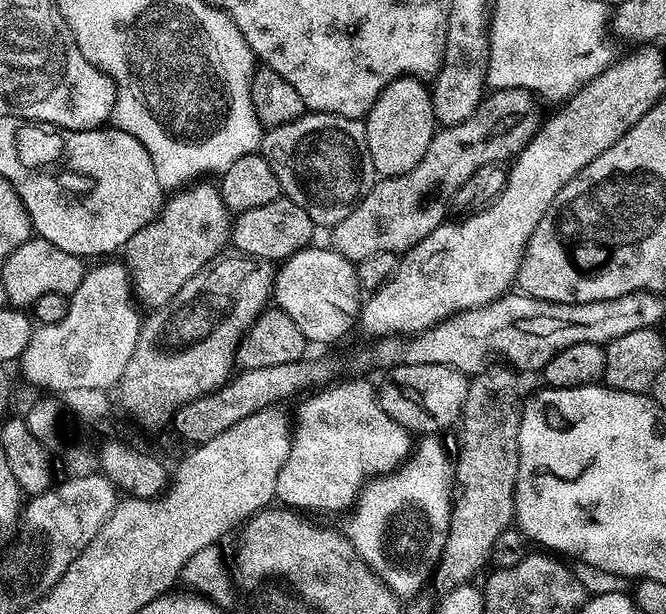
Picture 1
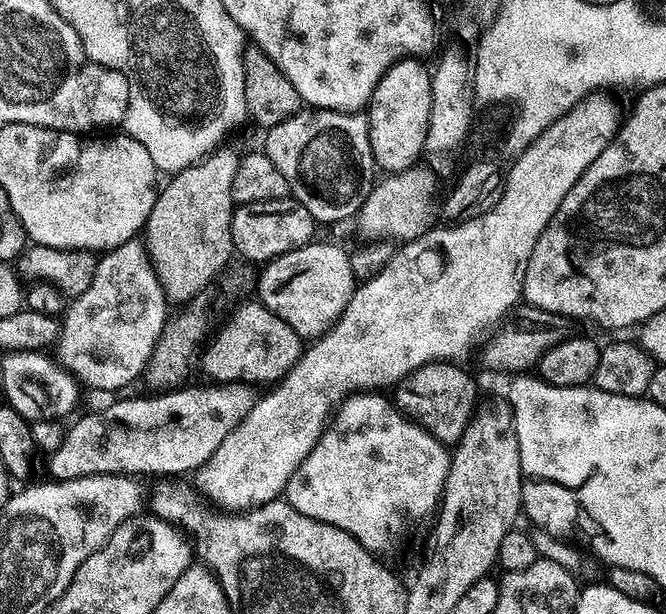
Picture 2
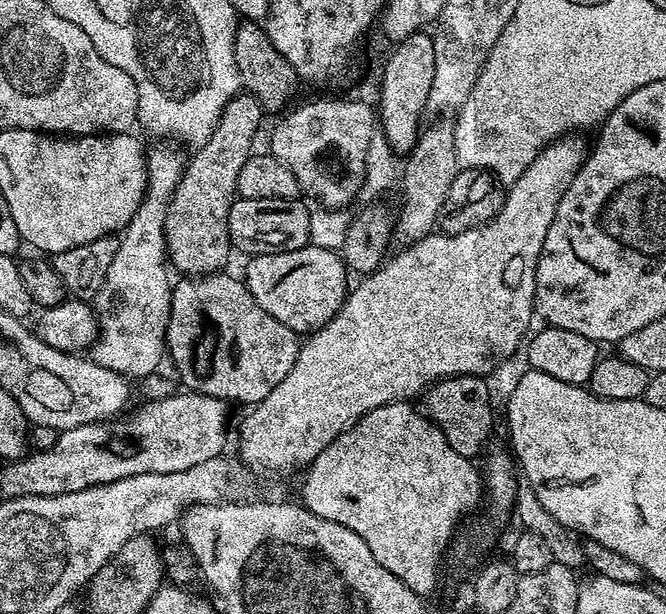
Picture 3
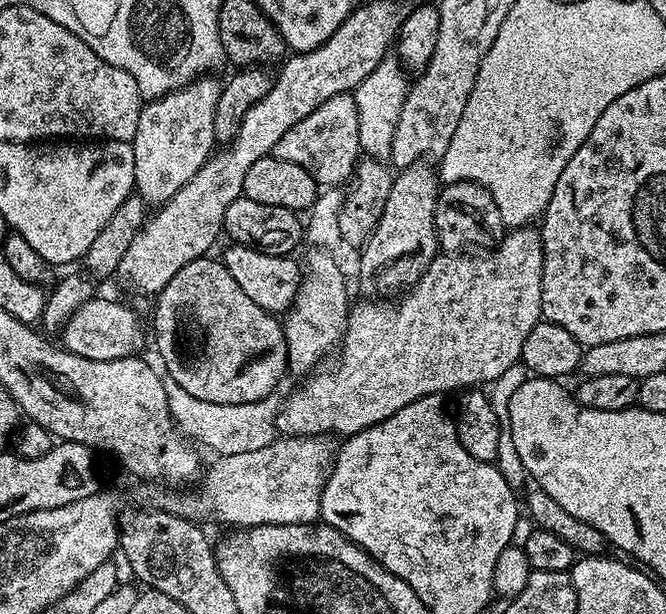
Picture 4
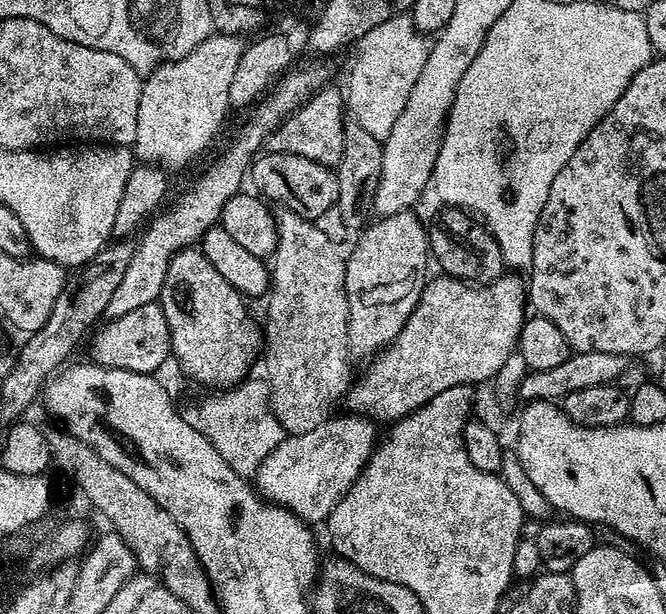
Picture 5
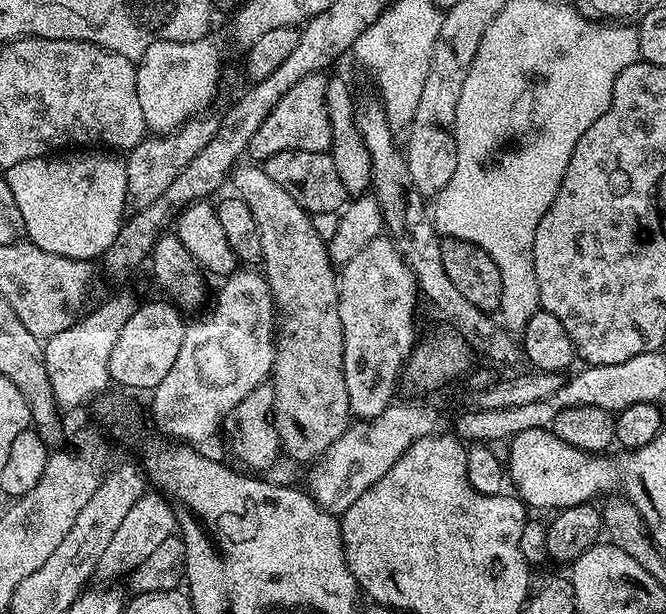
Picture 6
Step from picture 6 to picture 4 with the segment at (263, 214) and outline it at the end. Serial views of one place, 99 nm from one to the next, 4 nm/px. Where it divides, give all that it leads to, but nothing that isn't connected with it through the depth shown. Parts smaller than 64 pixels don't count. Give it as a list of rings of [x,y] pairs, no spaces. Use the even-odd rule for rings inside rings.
[[[328,250],[309,252],[309,256],[302,260],[300,290],[282,320],[288,351],[288,372],[300,378],[307,377],[319,365],[316,363],[343,340],[350,311],[348,284],[344,281],[343,270],[332,257],[333,253]]]

